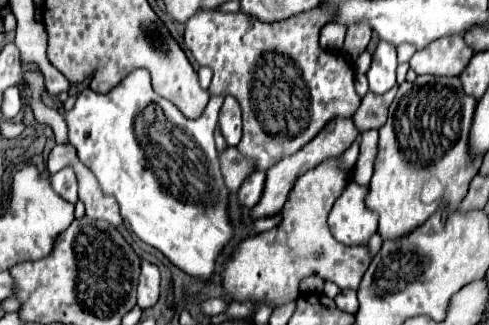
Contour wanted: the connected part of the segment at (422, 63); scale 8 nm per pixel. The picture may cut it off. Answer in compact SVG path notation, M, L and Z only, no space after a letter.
M447 36L447 38L435 40L425 50L415 52L409 64L417 74L455 76L463 72L471 56L473 56L473 50L463 42L463 36Z

